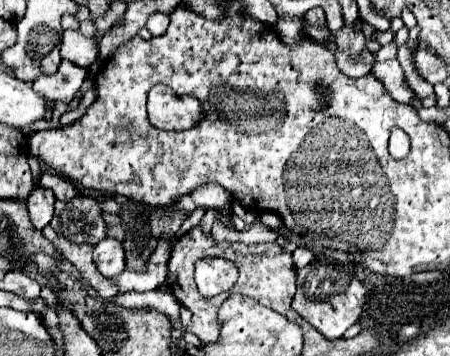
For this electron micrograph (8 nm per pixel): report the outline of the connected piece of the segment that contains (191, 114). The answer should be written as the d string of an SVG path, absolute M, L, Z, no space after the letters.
M158 84L148 96L150 124L160 130L188 130L198 124L202 112L194 96L176 96L172 88Z

